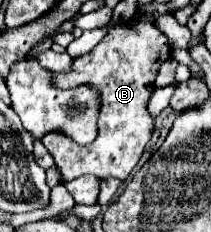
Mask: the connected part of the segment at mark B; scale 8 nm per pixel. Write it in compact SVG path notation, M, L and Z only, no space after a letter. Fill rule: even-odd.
M135 21L111 27L107 35L93 47L93 51L73 59L69 71L51 73L51 83L55 89L89 87L99 93L101 103L97 117L99 135L93 143L77 145L61 131L49 133L41 139L55 159L63 183L73 181L81 175L95 175L99 179L117 177L121 181L127 179L153 133L155 121L147 113L147 101L151 97L151 83L155 81L165 55L171 55L169 51L169 39L151 21Z

